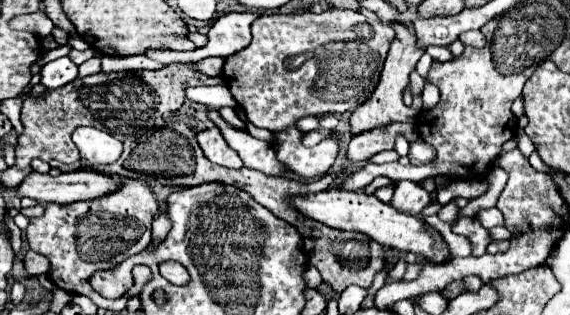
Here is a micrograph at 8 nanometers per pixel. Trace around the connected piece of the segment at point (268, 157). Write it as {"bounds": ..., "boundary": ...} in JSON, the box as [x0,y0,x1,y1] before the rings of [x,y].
{"bounds":[209,109,283,175],"boundary":[[[209,109],[209,117],[219,125],[225,141],[229,145],[241,145],[241,161],[247,167],[255,167],[257,171],[265,173],[265,175],[283,175],[283,167],[275,157],[275,151],[271,149],[271,145],[267,141],[259,141],[253,139],[247,131],[237,131],[233,127],[229,127],[219,111]]]}

